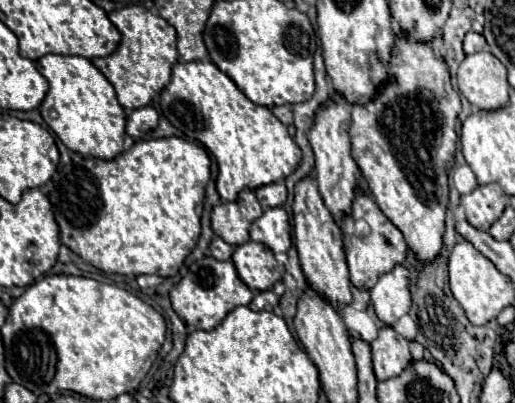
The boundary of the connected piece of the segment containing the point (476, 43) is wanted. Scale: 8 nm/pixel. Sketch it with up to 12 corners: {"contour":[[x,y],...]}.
{"contour":[[467,32],[463,40],[465,54],[485,50],[485,38],[477,32]]}

